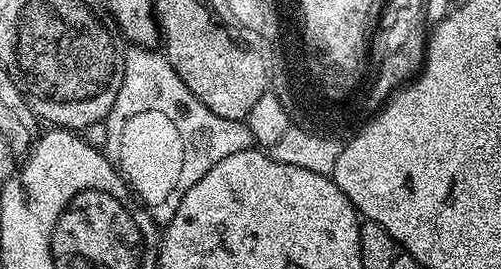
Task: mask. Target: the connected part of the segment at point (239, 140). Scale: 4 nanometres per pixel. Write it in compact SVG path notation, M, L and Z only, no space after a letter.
M133 46L125 52L125 71L123 84L119 88L119 96L115 96L115 104L109 117L103 123L106 130L103 153L120 172L130 190L139 199L142 206L149 211L158 227L163 228L175 216L175 208L179 208L179 200L192 186L199 184L223 156L235 156L235 152L243 152L254 145L253 134L244 121L227 120L223 116L215 116L207 104L203 104L187 84L171 68L164 53L157 48Z

